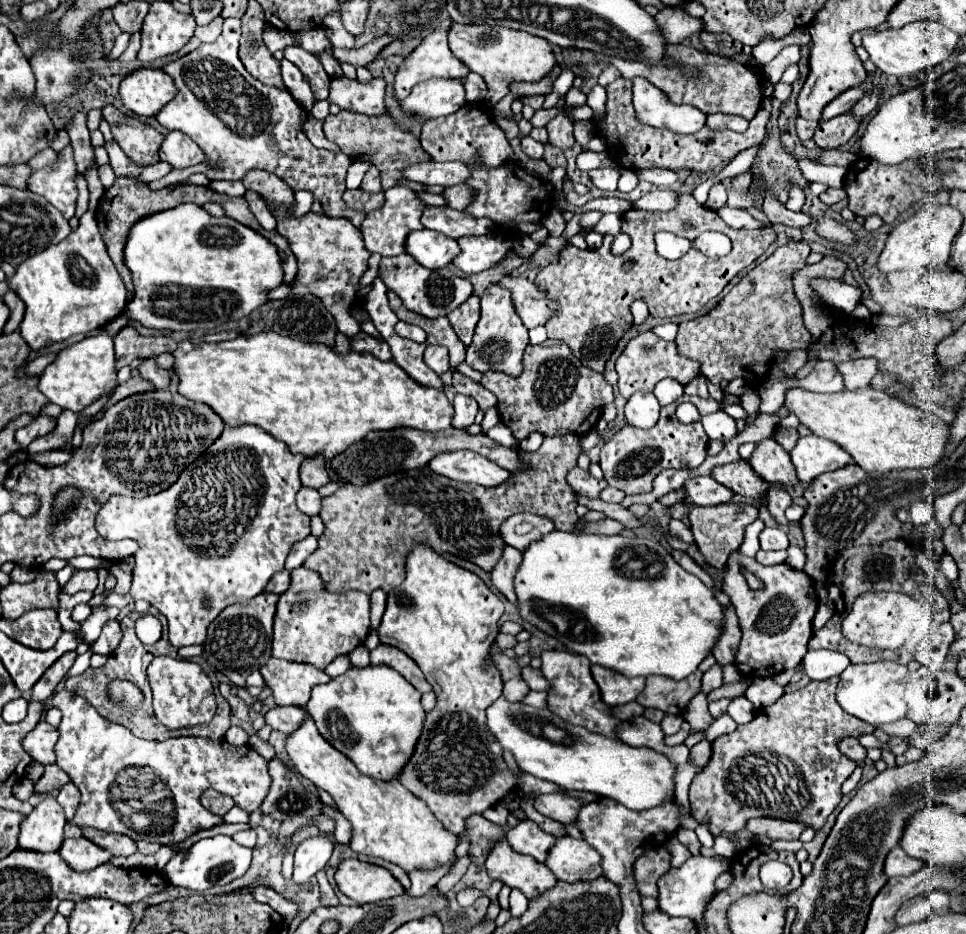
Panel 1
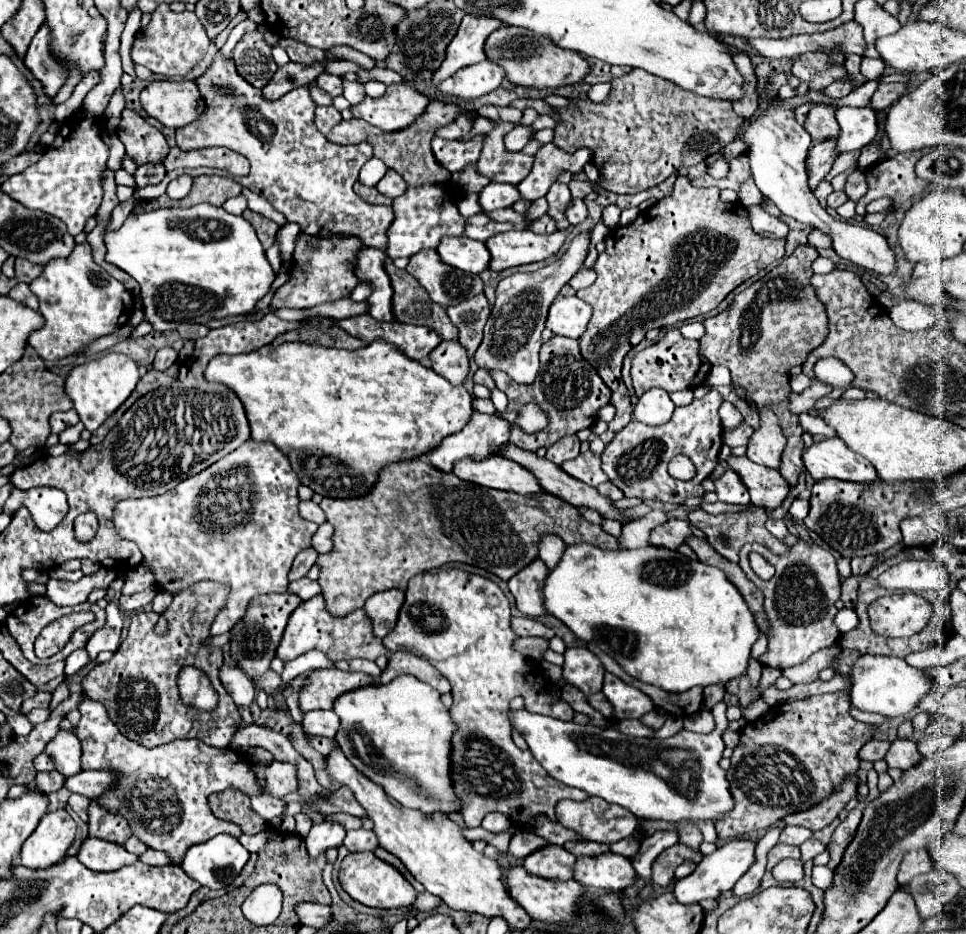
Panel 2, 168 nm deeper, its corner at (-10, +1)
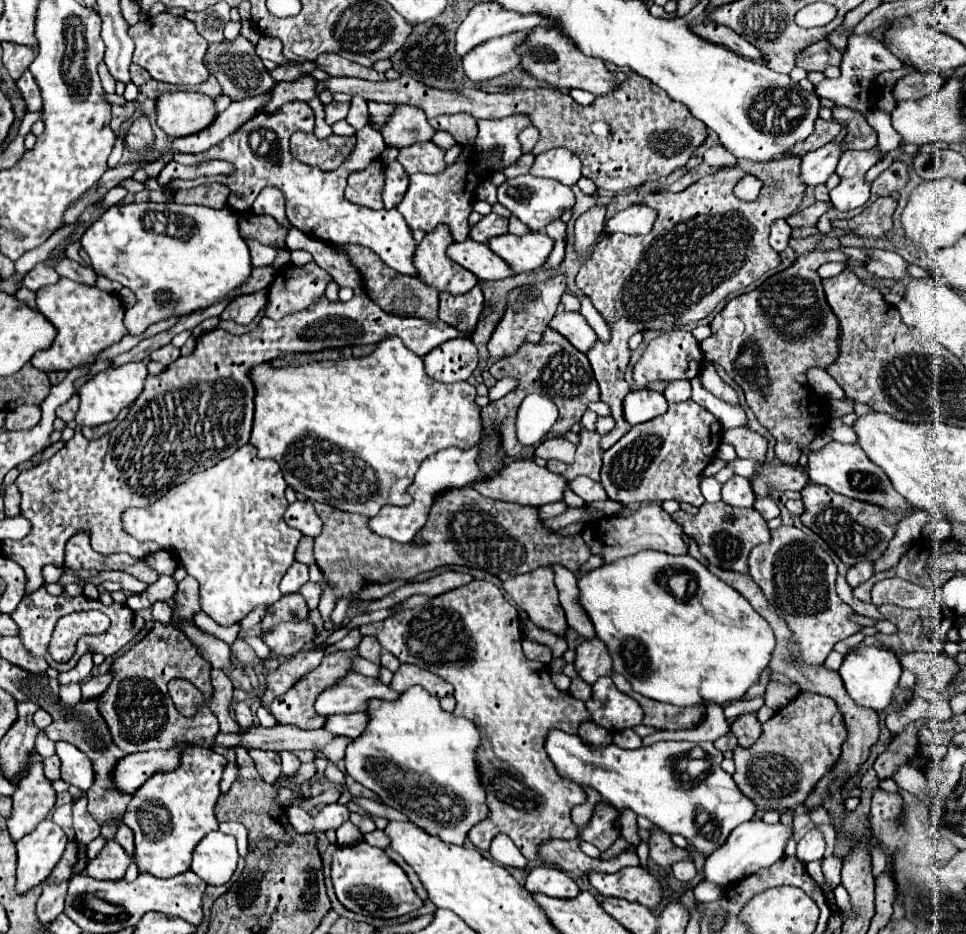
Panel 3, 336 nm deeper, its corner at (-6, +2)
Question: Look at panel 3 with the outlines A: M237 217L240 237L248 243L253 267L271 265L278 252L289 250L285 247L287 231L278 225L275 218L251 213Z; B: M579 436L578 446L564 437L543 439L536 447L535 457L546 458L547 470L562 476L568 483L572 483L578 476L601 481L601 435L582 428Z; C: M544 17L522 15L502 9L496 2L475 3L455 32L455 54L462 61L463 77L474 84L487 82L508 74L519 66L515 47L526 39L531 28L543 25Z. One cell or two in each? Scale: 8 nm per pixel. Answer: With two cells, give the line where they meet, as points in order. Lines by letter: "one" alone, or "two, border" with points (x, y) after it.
A: two, border (247, 241), (253, 239), (265, 245), (284, 247)
B: two, border (577, 446), (574, 451), (574, 459), (570, 463), (554, 457), (546, 458)
C: two, border (528, 31), (526, 29), (514, 31), (491, 38), (476, 45), (461, 59)

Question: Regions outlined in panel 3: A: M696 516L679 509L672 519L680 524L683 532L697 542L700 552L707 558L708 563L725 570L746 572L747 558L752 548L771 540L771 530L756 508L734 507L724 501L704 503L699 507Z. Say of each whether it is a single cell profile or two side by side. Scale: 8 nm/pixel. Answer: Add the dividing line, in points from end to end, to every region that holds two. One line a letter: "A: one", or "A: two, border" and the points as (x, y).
A: one

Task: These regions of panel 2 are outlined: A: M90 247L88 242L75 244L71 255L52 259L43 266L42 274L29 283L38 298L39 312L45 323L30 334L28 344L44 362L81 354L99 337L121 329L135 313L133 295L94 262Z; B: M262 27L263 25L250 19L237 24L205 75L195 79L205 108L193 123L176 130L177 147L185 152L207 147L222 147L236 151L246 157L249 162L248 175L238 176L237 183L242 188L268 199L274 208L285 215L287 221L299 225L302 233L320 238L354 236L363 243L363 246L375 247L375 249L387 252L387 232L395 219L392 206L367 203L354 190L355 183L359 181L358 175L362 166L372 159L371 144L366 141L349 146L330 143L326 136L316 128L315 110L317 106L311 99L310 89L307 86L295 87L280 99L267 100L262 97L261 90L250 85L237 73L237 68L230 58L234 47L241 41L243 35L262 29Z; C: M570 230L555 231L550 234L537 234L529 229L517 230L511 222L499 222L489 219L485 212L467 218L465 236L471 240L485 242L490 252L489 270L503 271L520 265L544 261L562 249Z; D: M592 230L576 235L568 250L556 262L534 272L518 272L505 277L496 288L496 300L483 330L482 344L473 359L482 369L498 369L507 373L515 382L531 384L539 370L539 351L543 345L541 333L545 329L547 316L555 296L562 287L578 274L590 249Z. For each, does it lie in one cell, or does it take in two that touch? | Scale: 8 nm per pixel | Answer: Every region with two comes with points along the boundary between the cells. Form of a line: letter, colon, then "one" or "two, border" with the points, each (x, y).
A: one
B: one
C: two, border (515, 229), (498, 232), (485, 242)
D: one

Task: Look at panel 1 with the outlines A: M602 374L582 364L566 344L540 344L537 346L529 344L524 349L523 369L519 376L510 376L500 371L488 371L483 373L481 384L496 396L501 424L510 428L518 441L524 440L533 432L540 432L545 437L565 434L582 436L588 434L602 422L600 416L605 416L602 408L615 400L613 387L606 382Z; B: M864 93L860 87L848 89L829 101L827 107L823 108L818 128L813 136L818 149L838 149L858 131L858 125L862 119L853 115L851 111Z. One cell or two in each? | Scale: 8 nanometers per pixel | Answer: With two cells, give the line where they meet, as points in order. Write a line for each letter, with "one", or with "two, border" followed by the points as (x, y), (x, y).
A: one
B: two, border (850, 112), (845, 111), (840, 115), (820, 121)

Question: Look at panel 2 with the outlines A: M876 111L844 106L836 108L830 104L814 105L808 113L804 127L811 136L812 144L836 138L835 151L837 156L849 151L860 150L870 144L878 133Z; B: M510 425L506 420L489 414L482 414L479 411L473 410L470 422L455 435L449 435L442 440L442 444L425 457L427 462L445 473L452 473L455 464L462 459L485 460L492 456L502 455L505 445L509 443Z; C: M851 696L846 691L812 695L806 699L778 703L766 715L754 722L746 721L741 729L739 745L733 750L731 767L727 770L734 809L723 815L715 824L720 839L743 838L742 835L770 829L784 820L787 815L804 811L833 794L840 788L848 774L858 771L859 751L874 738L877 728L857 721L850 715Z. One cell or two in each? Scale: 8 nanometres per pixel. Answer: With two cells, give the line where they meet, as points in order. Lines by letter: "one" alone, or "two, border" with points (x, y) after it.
A: two, border (837, 108), (835, 119), (839, 125), (839, 131), (836, 138)
B: one
C: one

